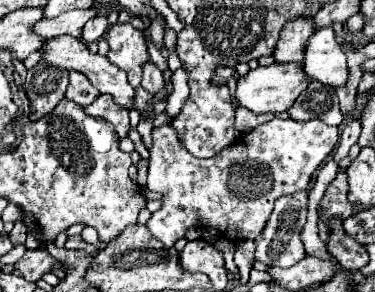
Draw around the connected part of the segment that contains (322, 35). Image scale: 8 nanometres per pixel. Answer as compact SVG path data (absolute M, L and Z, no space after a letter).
M319 28L309 36L303 60L305 72L329 86L343 86L347 82L347 58L335 42L333 28Z

